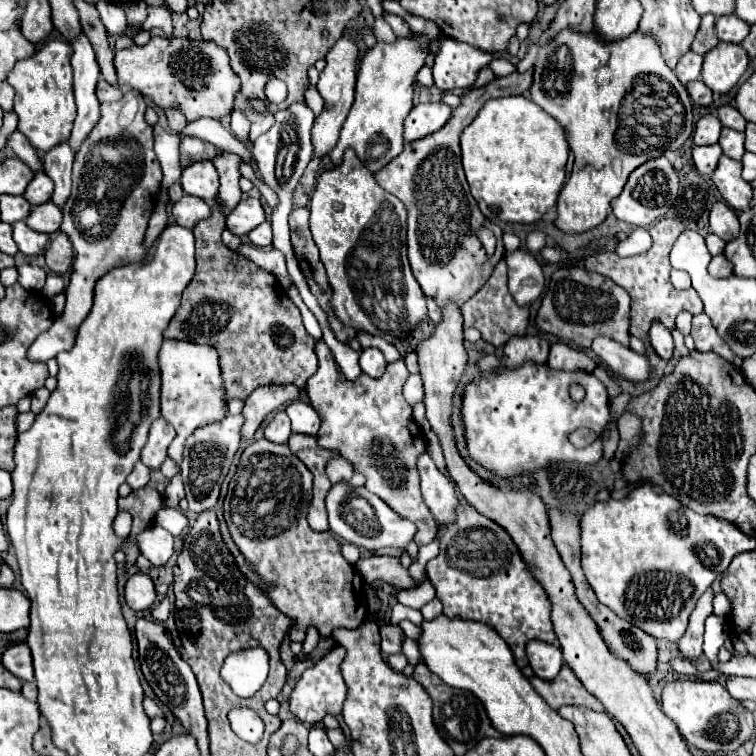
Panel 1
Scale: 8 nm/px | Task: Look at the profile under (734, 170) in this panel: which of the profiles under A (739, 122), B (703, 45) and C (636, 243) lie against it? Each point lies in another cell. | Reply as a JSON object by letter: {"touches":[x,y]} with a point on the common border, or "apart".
{"A":"apart","B":"apart","C":"apart"}

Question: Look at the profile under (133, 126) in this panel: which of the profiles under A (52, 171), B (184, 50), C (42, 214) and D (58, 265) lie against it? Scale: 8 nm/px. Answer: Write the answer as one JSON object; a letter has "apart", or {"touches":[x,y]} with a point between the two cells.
{"A":{"touches":[71,181]},"B":{"touches":[140,93]},"C":{"touches":[61,219]},"D":{"touches":[72,248]}}

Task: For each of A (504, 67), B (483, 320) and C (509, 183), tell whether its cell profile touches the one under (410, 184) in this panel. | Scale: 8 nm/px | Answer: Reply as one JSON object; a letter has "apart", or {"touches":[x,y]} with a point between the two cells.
{"A":{"touches":[506,75]},"B":{"touches":[482,284]},"C":{"touches":[461,155]}}

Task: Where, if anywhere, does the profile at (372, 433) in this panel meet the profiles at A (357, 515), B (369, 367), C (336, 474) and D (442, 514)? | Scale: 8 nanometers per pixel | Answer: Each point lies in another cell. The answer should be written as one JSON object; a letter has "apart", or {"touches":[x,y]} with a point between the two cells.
{"A":{"touches":[392,509]},"B":{"touches":[376,377]},"C":{"touches":[346,459]},"D":{"touches":[421,491]}}

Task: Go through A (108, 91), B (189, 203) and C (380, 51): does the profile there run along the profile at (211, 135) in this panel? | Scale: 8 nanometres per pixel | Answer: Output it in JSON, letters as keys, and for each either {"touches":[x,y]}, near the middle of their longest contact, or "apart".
{"A":"apart","B":"apart","C":"apart"}

